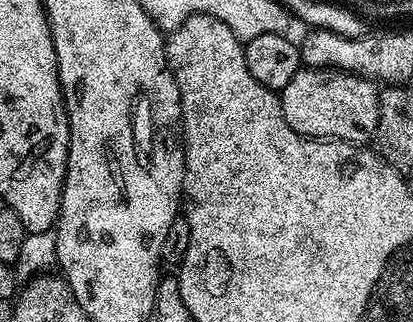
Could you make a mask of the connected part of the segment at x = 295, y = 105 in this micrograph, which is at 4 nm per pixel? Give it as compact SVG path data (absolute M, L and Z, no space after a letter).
M302 66L279 94L283 117L295 133L354 145L368 144L377 134L379 91L372 79L349 71Z

